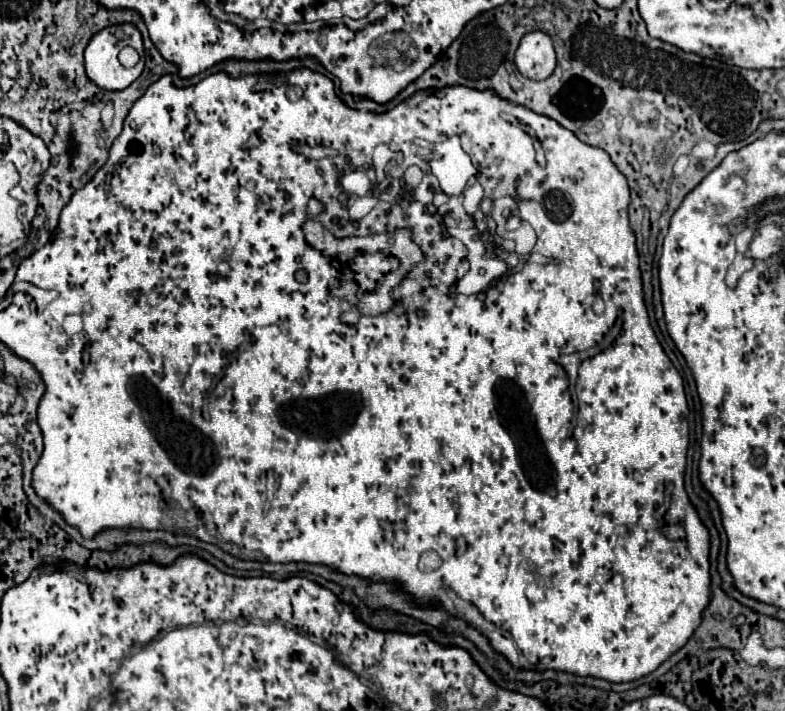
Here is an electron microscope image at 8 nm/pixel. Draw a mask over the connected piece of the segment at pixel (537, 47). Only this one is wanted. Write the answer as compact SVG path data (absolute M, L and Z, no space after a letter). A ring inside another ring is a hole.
M539 30L525 34L515 52L514 62L525 78L549 78L555 70L555 50L551 38Z

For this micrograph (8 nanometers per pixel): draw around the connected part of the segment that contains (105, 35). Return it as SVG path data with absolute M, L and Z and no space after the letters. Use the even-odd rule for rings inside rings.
M111 24L103 30L99 30L87 44L85 48L85 68L87 68L87 76L91 82L95 82L99 88L105 90L123 90L127 88L145 67L144 61L145 51L143 40L141 40L141 32L133 26L133 24ZM123 46L133 46L139 52L140 60L133 68L123 68L121 62L117 60L117 54Z

